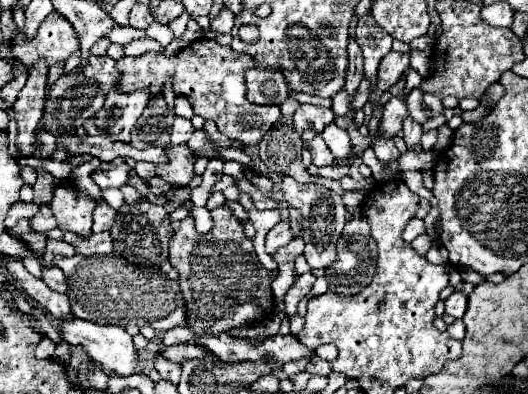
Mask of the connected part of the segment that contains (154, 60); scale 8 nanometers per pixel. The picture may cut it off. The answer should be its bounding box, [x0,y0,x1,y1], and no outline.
[117,39,281,145]

